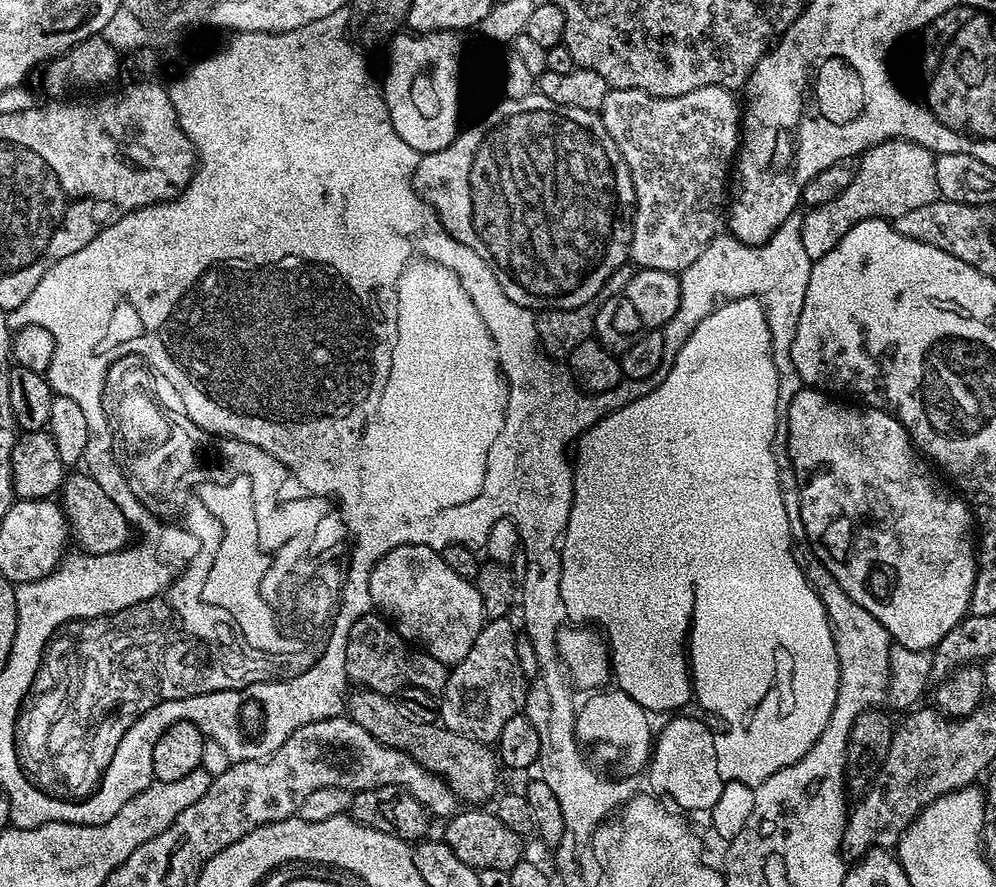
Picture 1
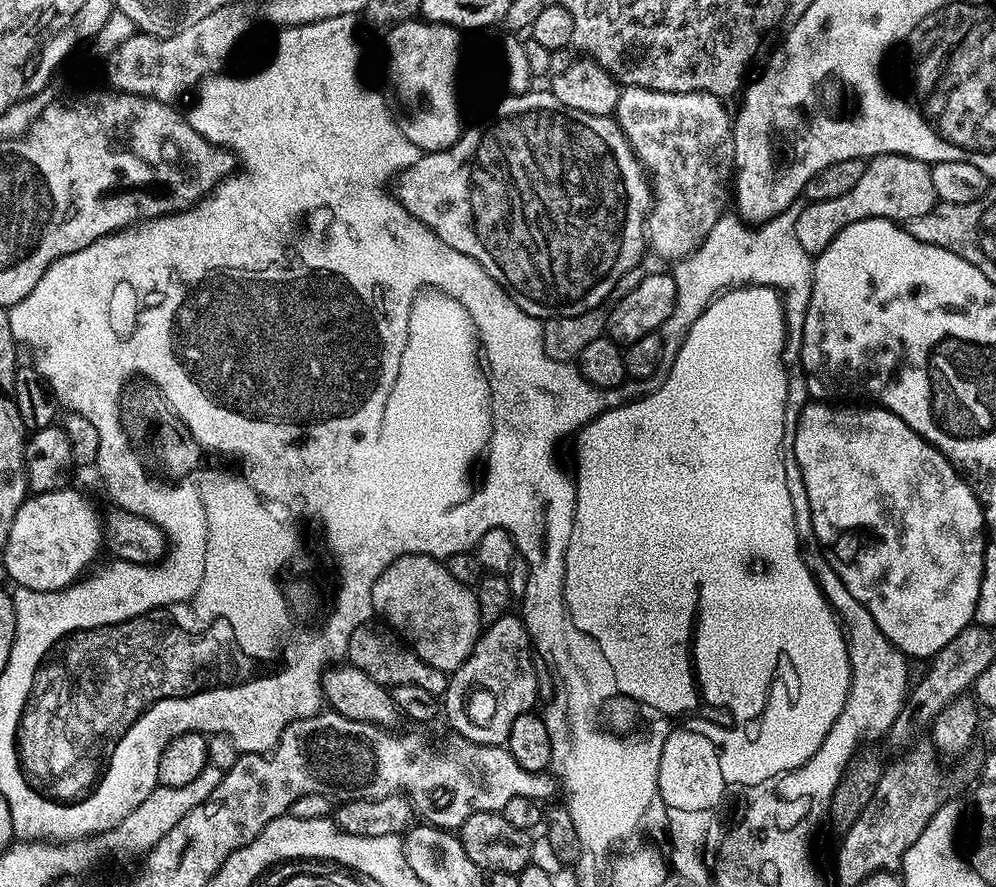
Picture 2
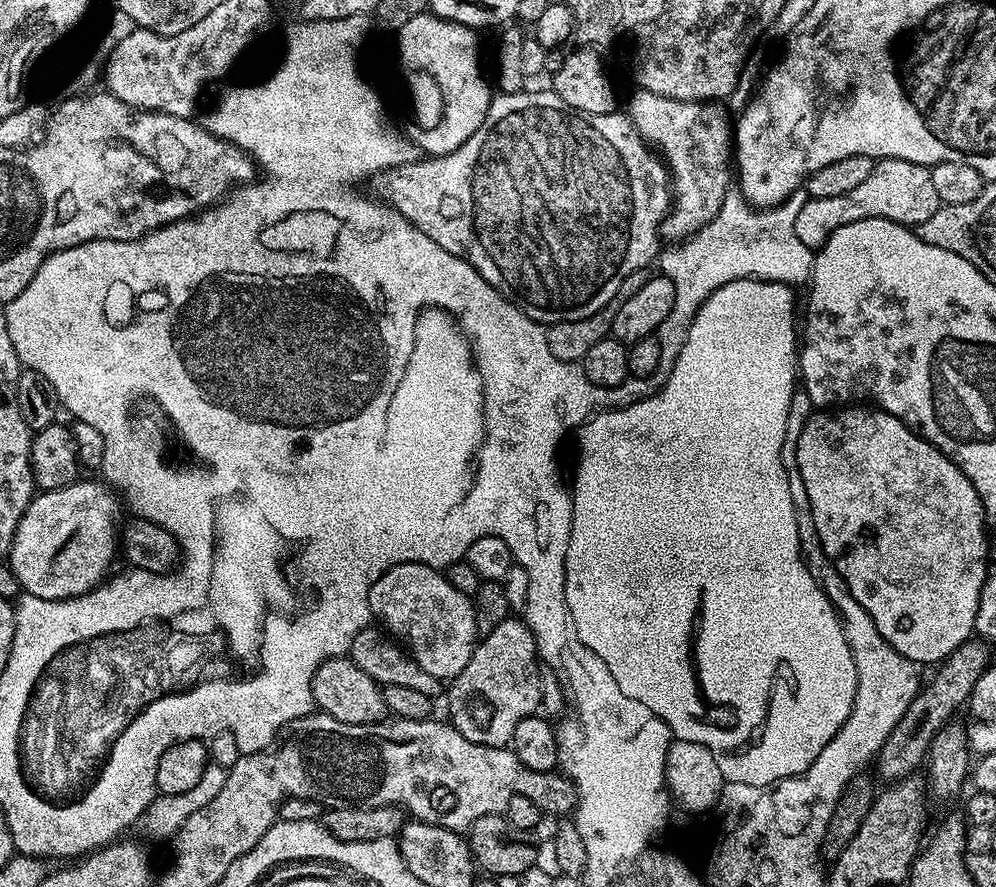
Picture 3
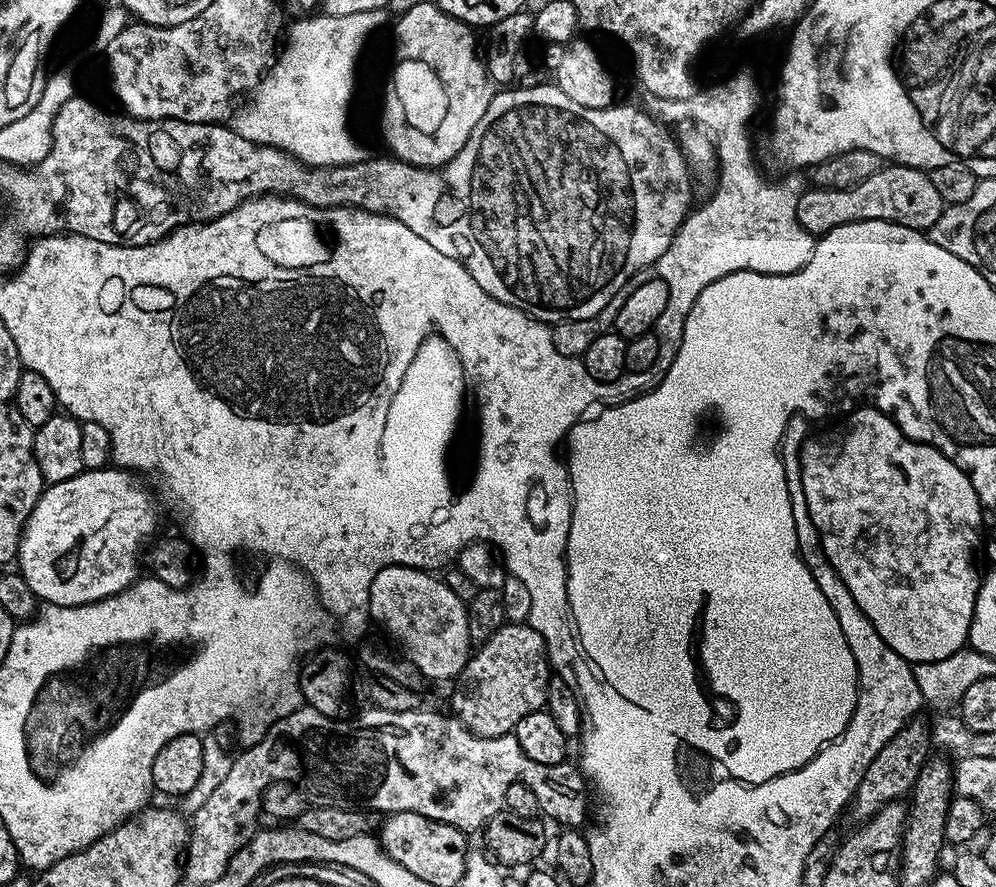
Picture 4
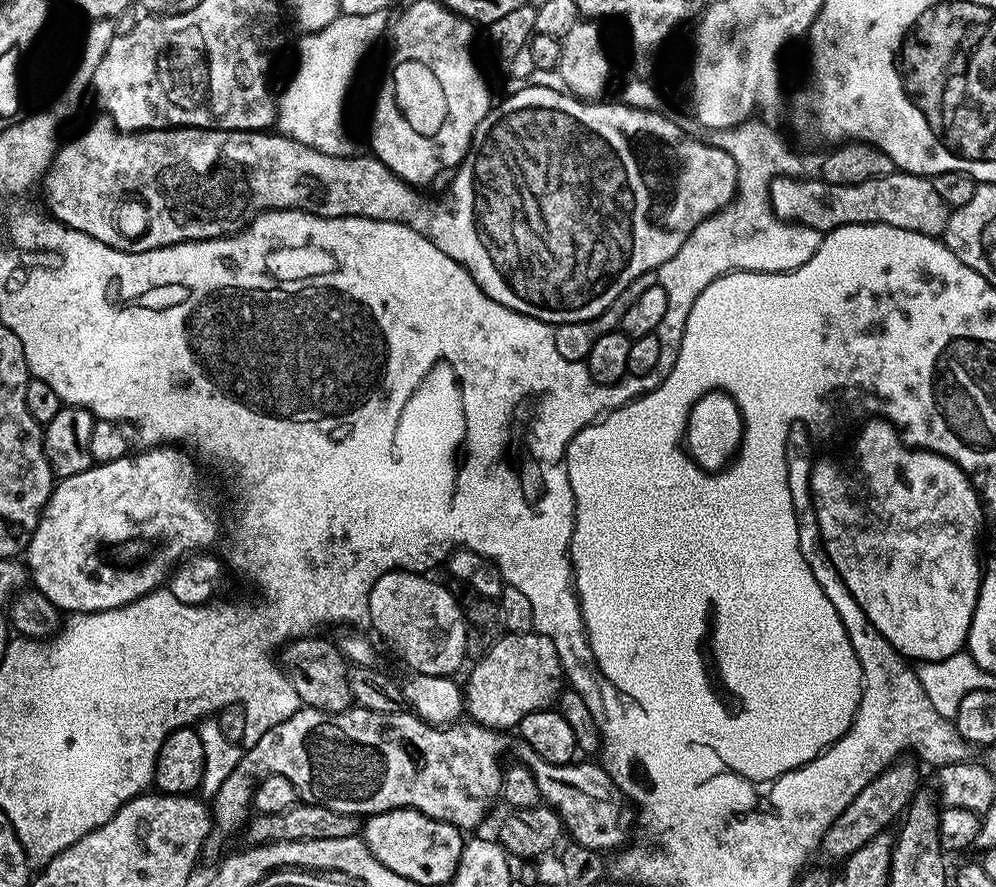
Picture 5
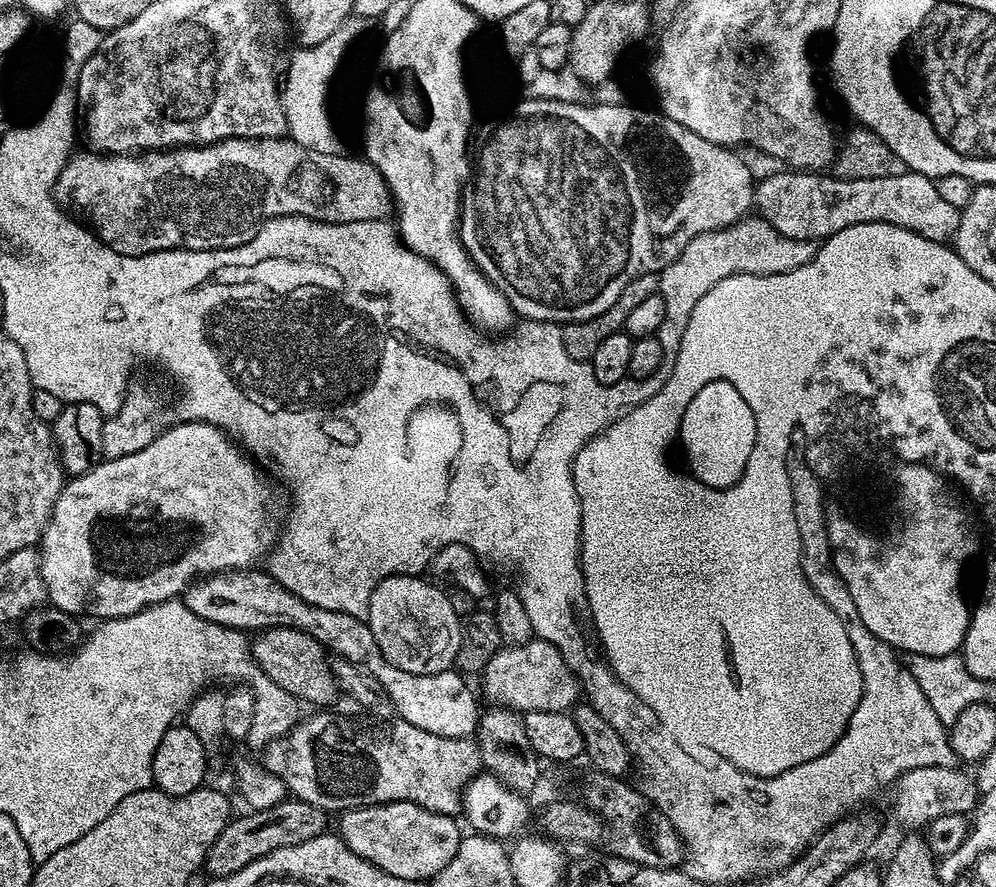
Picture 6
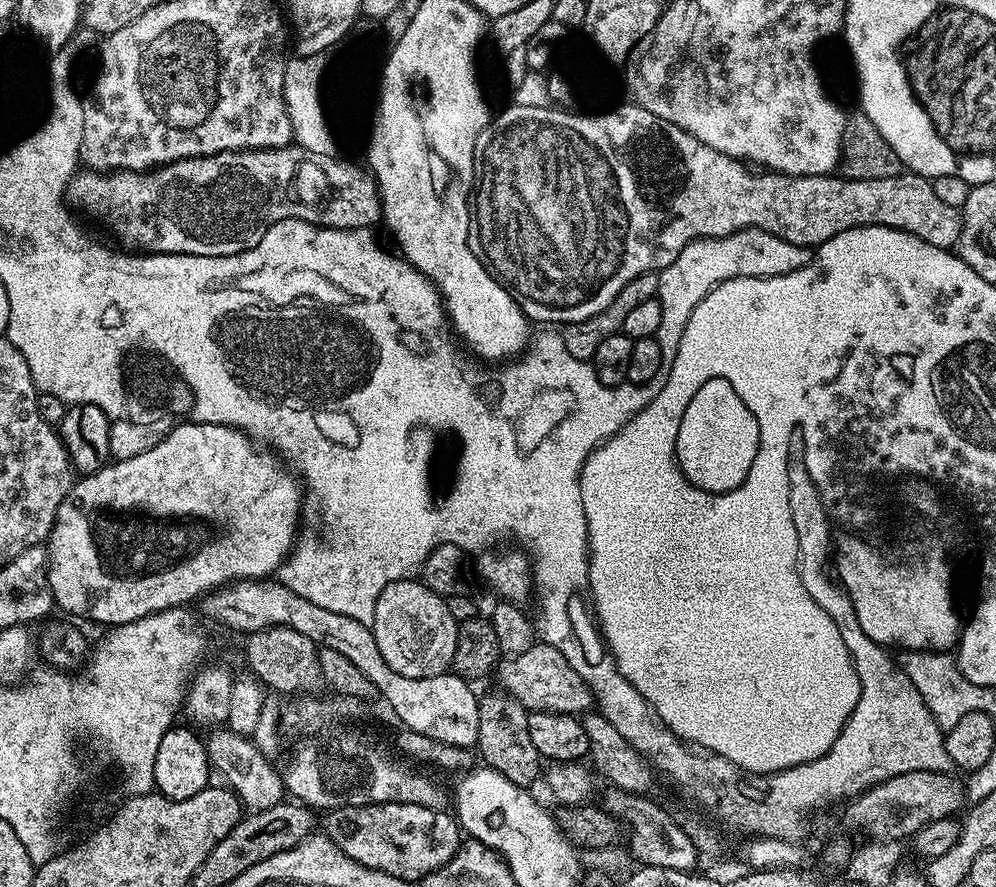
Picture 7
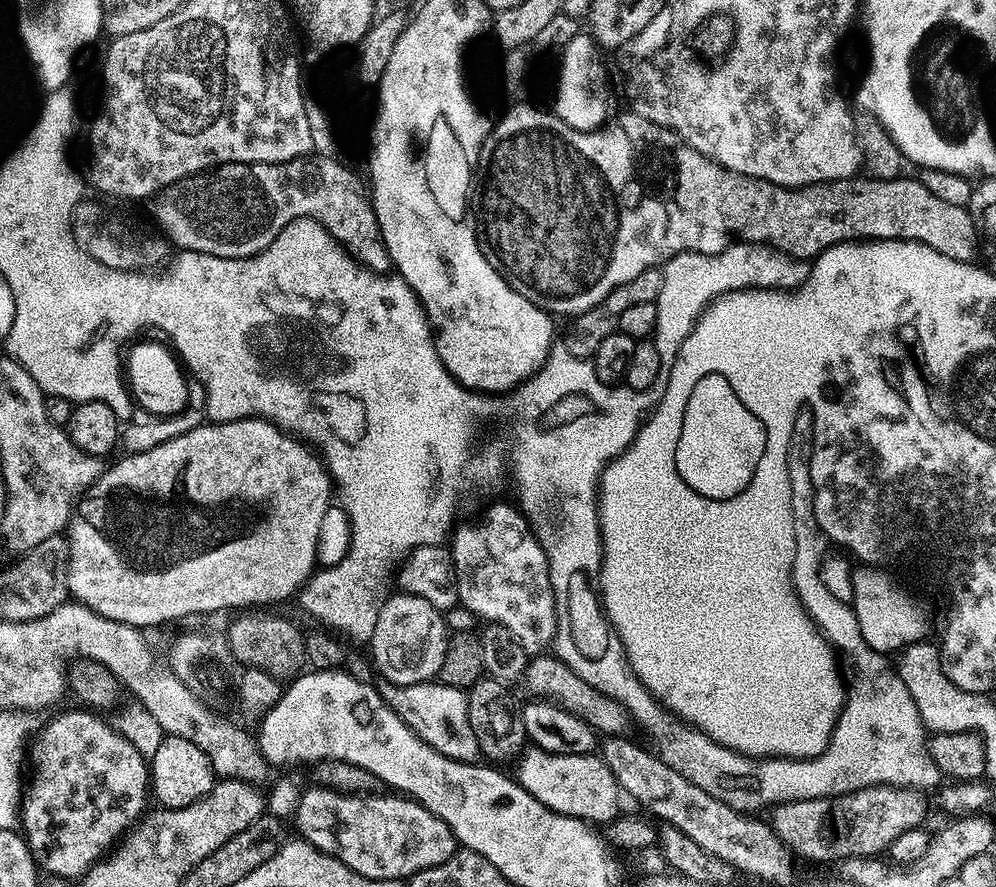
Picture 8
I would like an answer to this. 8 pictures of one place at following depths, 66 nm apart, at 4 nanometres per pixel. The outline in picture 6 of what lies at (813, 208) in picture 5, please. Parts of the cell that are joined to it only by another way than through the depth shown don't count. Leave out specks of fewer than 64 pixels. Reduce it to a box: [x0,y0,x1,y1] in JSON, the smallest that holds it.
[755,170,961,244]

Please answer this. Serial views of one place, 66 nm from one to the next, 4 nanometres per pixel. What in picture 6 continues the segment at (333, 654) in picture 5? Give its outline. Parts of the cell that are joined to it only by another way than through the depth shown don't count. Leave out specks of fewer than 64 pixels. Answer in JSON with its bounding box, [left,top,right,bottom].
[250,628,338,706]

